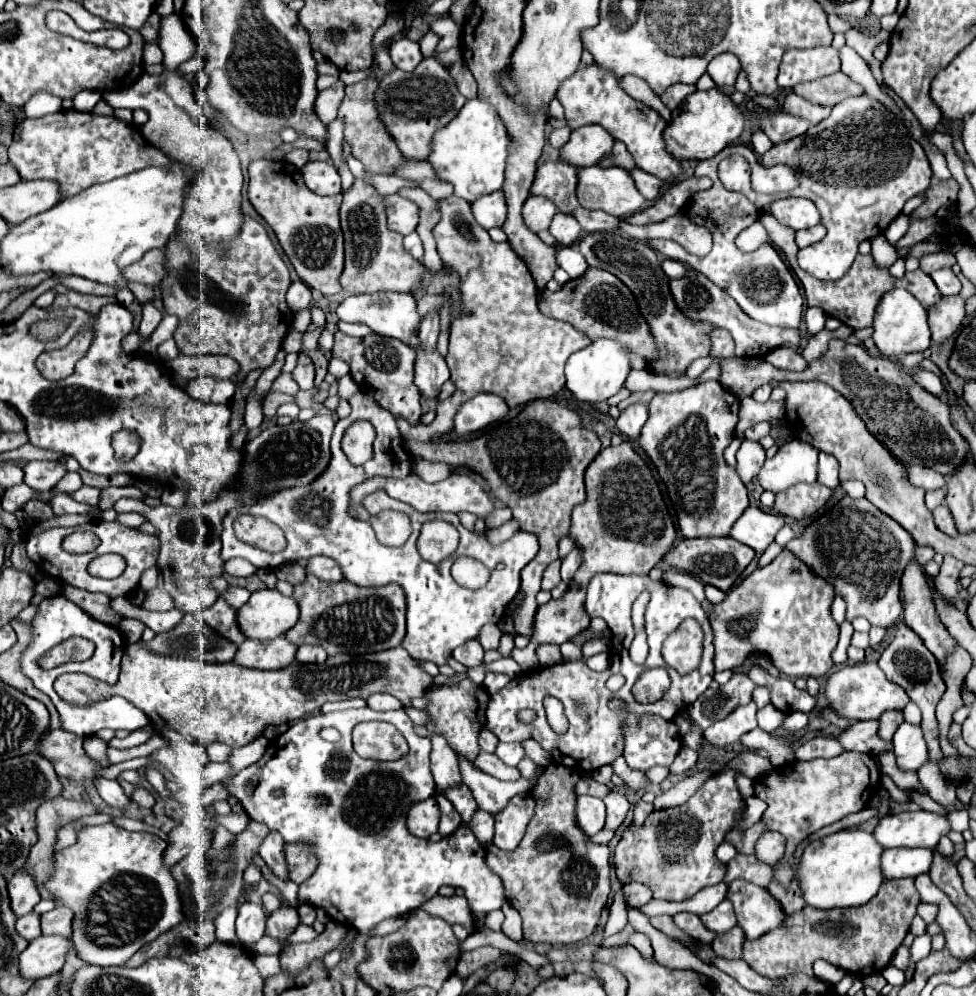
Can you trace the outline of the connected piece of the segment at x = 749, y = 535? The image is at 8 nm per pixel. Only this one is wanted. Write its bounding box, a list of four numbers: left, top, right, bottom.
[731,507,785,555]

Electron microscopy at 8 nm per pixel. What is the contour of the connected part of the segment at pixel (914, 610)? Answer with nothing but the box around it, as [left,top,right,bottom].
[901,559,955,663]

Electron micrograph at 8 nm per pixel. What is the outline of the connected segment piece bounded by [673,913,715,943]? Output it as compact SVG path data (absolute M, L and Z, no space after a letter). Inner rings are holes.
M677 913L673 917L673 921L685 935L689 935L691 939L695 939L699 943L709 943L715 937L715 933L707 931L707 927L703 927L701 919L693 913Z

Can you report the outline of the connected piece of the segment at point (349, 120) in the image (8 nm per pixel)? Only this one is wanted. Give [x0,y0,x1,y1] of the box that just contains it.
[339,79,413,175]

